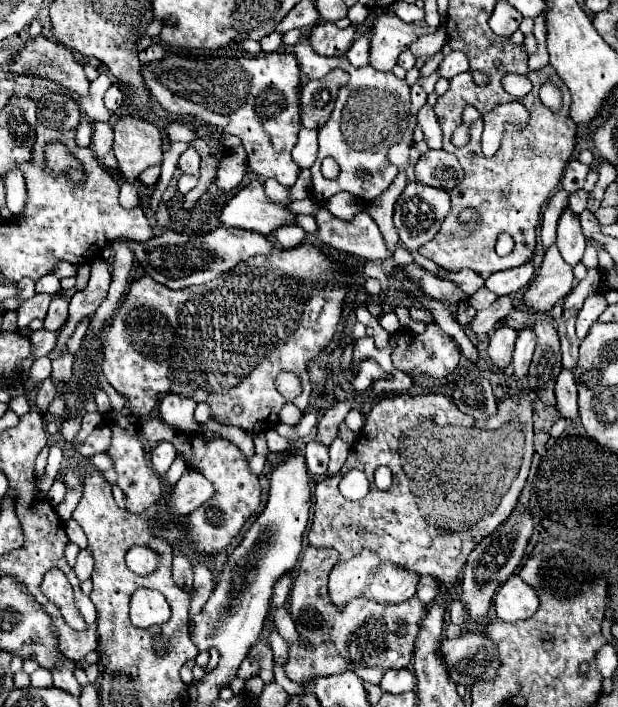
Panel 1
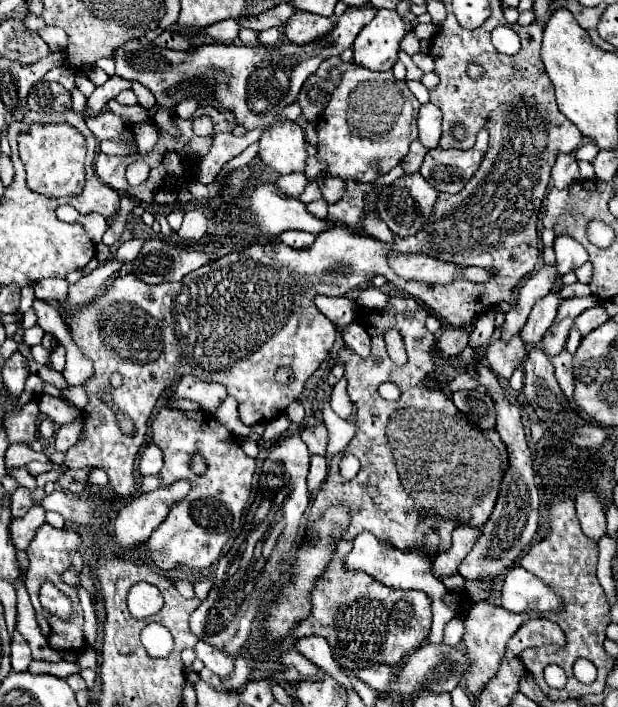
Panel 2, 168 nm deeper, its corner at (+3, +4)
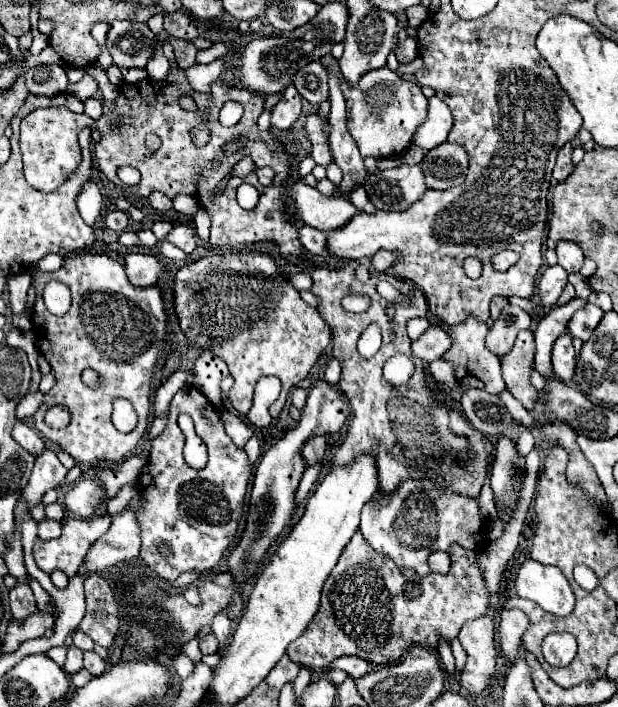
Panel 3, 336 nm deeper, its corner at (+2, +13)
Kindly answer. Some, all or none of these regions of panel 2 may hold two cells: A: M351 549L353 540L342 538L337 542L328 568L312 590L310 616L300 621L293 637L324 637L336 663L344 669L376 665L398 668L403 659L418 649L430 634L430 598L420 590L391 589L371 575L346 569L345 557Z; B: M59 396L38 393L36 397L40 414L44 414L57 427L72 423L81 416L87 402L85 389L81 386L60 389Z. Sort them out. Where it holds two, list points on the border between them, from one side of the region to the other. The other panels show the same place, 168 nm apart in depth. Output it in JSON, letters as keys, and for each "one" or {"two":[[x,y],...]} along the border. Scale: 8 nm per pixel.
{"A":"one","B":{"two":[[59,397],[68,401],[80,412]]}}

